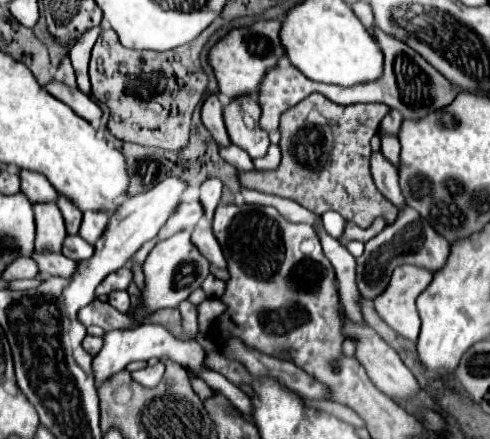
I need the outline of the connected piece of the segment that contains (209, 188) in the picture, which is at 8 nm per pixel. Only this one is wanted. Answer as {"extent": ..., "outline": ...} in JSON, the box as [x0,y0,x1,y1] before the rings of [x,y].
{"extent":[200,179,222,217],"outline":[[[206,179],[202,183],[202,191],[200,191],[200,201],[204,205],[204,211],[208,217],[212,217],[218,201],[220,201],[220,195],[222,195],[222,181],[220,179]]]}

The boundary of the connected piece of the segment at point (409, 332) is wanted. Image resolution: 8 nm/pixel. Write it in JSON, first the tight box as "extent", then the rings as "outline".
{"extent":[374,265,430,341],"outline":[[[400,265],[394,269],[386,291],[378,295],[378,299],[374,299],[374,307],[384,319],[384,323],[388,323],[398,335],[410,341],[416,341],[420,333],[420,315],[416,309],[416,299],[430,283],[430,271]]]}

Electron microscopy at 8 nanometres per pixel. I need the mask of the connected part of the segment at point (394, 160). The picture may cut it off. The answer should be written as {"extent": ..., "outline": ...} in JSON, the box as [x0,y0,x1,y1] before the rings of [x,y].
{"extent":[382,139,400,169],"outline":[[[382,139],[382,155],[398,169],[400,167],[400,143],[398,143],[398,139]]]}

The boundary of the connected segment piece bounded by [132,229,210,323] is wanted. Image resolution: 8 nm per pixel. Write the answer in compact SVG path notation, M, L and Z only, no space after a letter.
M184 229L178 231L176 235L162 239L156 243L156 247L150 251L142 271L146 277L146 289L144 289L144 305L142 309L132 315L132 319L136 323L140 323L140 319L156 309L164 309L164 307L178 307L178 303L182 303L184 299L188 299L188 295L202 285L202 281L208 277L210 273L210 261L206 261L206 257L198 251L198 247L192 243L190 239L192 231Z

